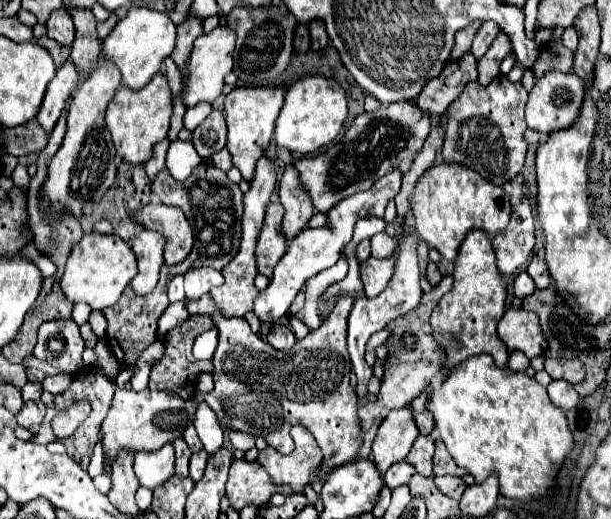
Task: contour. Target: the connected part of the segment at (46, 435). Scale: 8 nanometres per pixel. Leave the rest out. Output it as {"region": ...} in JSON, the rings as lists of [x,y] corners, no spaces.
{"region":[[[48,409],[48,411],[46,411],[46,417],[44,417],[44,421],[42,421],[42,427],[40,427],[38,435],[34,435],[34,437],[30,439],[30,443],[36,443],[36,445],[46,445],[46,443],[50,443],[50,441],[56,441],[56,439],[58,439],[58,437],[54,435],[52,427],[50,427],[50,421],[52,421],[54,413],[56,413],[56,409]]]}

